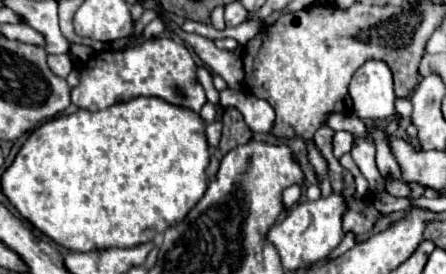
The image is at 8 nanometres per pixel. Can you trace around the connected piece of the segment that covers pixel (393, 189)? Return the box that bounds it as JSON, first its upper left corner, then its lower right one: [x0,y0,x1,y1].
[386,178,410,198]

